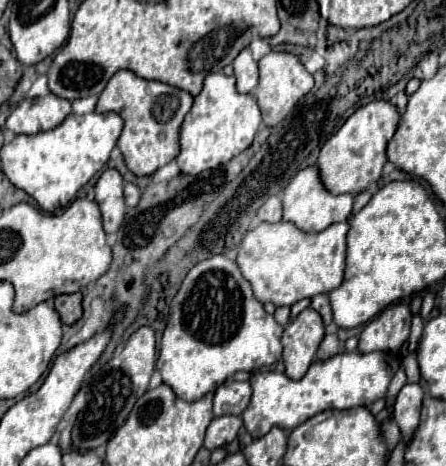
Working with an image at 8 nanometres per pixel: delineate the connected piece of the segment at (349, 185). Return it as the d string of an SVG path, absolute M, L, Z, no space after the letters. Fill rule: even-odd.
M371 101L365 107L359 107L345 123L343 127L331 135L325 145L321 147L317 169L319 177L325 185L325 189L333 195L351 193L357 195L369 187L369 183L377 181L381 177L381 169L387 163L387 143L397 131L399 113L397 107L389 101Z

